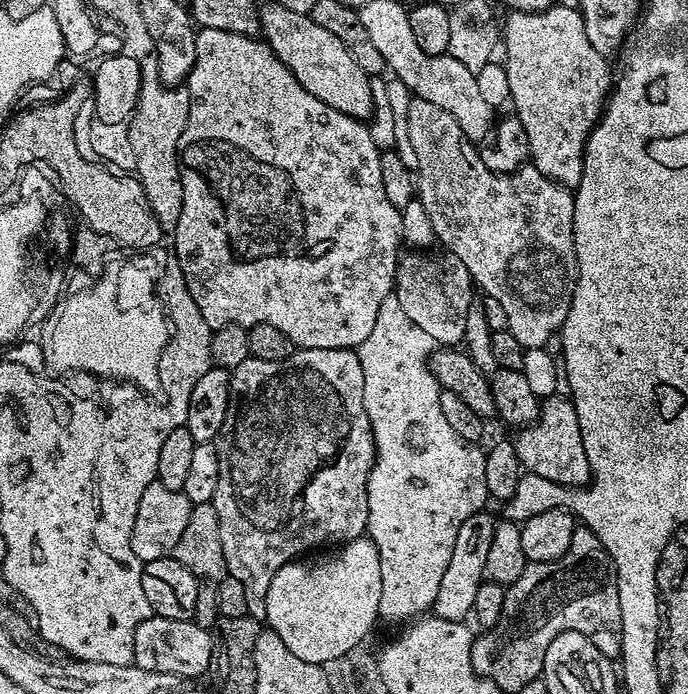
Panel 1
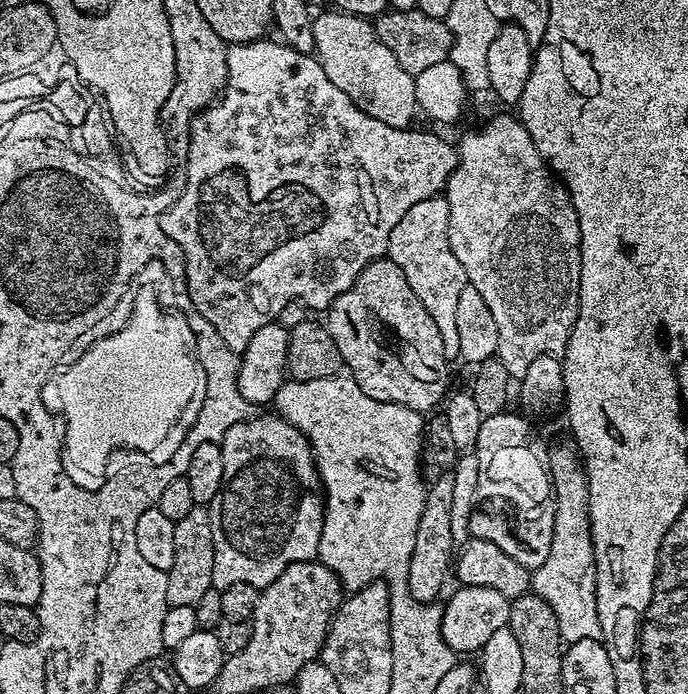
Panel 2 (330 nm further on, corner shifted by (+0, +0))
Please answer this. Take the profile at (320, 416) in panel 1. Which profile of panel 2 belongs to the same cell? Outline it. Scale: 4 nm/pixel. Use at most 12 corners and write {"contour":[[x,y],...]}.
{"contour":[[279,414],[219,442],[212,587],[317,559],[314,449]]}

